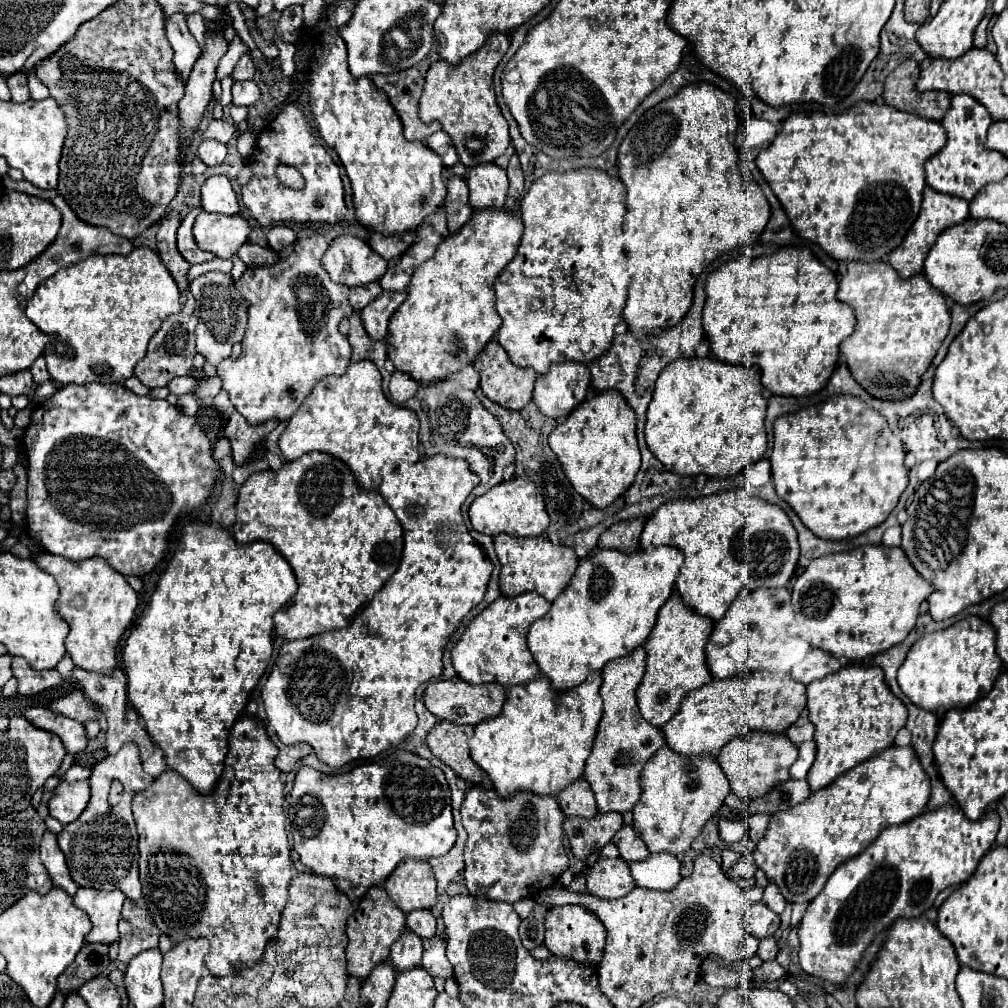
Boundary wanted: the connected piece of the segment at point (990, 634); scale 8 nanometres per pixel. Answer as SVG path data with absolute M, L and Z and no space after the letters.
M970 616L946 630L924 634L910 648L904 664L898 670L898 684L912 704L930 710L950 710L968 706L992 690L1000 672L1002 660L996 654L996 630L992 624Z

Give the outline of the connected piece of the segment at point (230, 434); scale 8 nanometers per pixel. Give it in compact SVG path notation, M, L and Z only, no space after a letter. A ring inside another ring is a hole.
M232 412L224 434L232 444L234 464L244 464L248 460L254 444L260 442L262 438L266 438L278 424L280 424L280 420L268 420L268 424L254 426L254 424L248 424L248 420L244 420L244 416L240 416L240 412Z

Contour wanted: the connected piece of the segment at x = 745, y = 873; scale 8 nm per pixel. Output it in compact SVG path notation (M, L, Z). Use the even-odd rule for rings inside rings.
M740 858L732 868L728 868L724 874L726 876L730 876L730 878L750 878L750 876L754 876L754 872L756 872L756 864L754 862L750 862L748 858Z

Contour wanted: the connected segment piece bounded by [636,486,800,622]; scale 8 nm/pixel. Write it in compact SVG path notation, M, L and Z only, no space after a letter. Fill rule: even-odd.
M744 486L736 489L724 490L724 492L718 492L718 494L712 494L712 496L704 496L704 498L672 500L672 502L660 506L660 508L646 520L644 532L642 532L640 536L640 548L636 552L640 552L640 550L646 550L646 552L650 552L650 550L660 550L662 546L676 546L678 550L682 550L682 554L684 554L684 564L682 564L682 570L680 570L678 580L676 580L676 590L678 590L678 594L688 602L688 606L692 606L696 612L700 612L700 614L712 618L714 622L720 620L720 618L728 612L728 608L732 606L732 602L738 598L738 594L740 594L744 588L754 590L754 588L762 588L762 586L764 586L764 588L786 586L788 580L792 578L794 570L796 570L798 554L800 554L800 548L798 548L798 532L794 530L792 522L788 520L788 514L786 514L780 506L770 504L770 502L766 502L766 500L762 500L762 498L758 498L758 496L745 496Z

